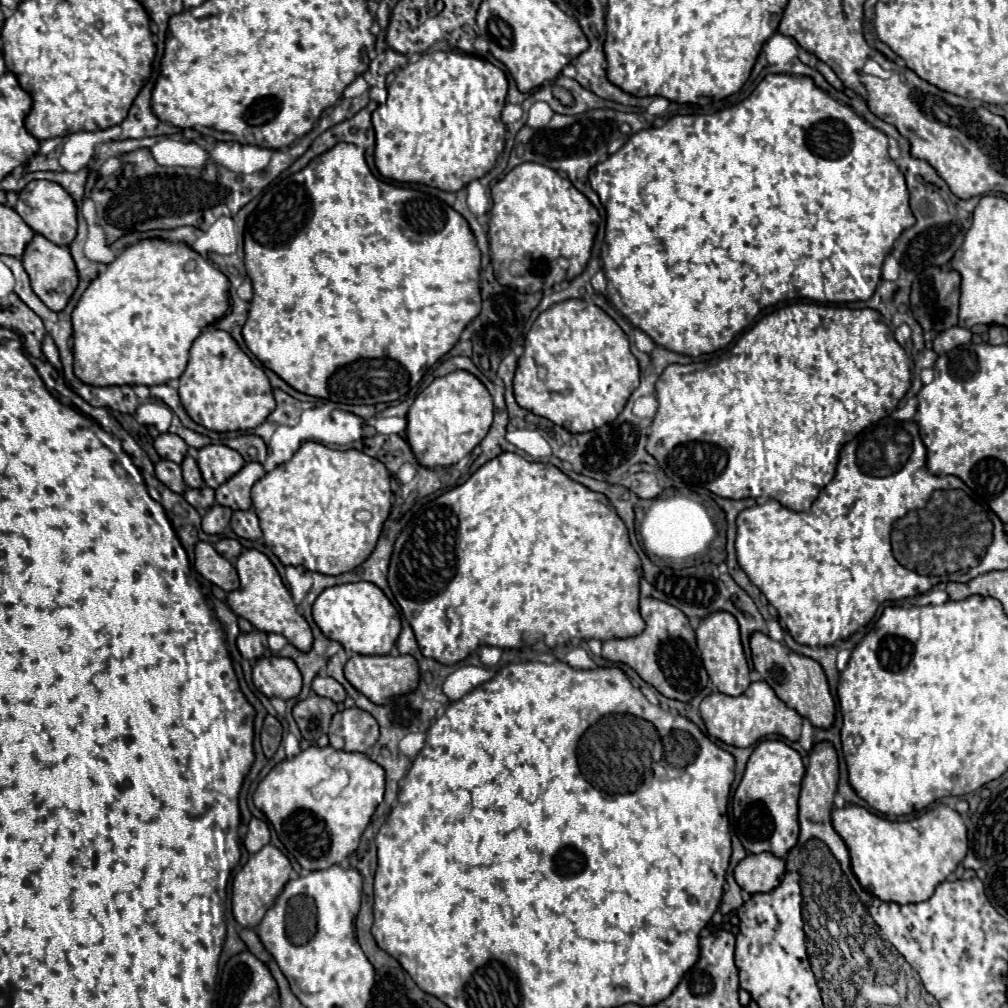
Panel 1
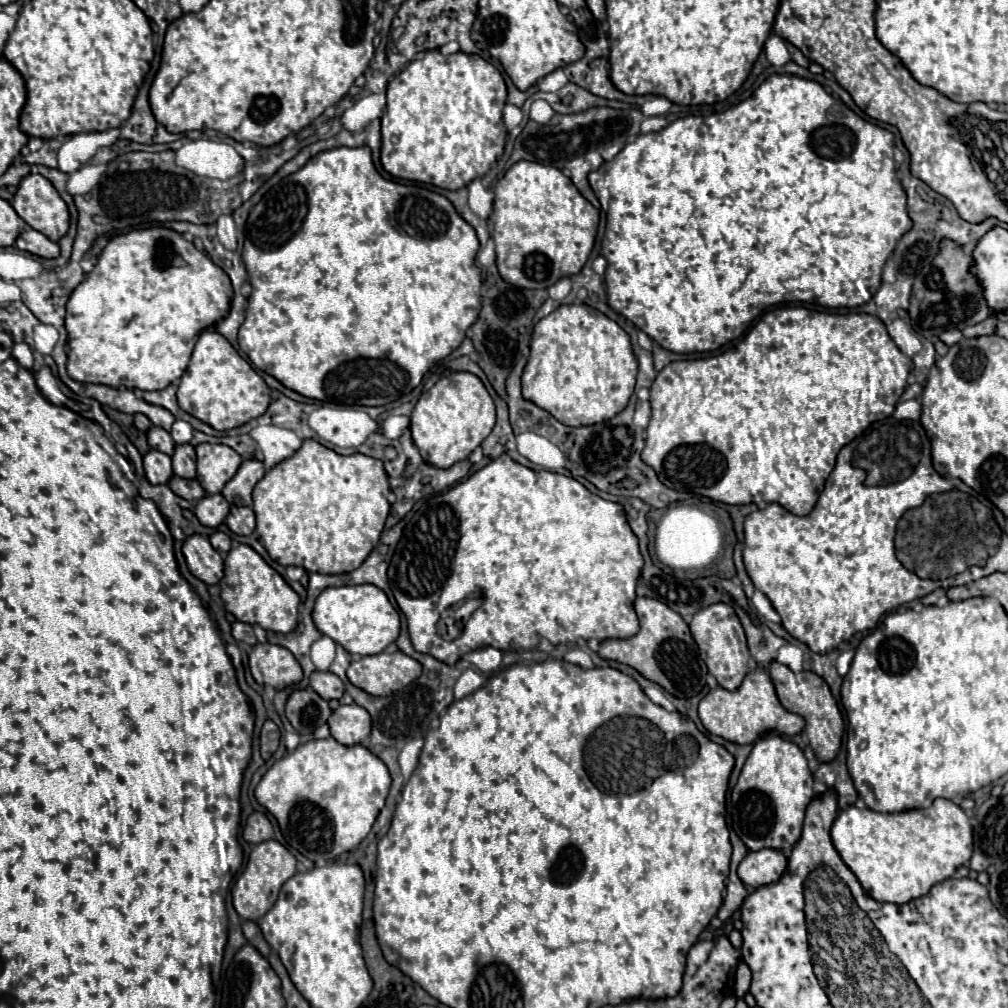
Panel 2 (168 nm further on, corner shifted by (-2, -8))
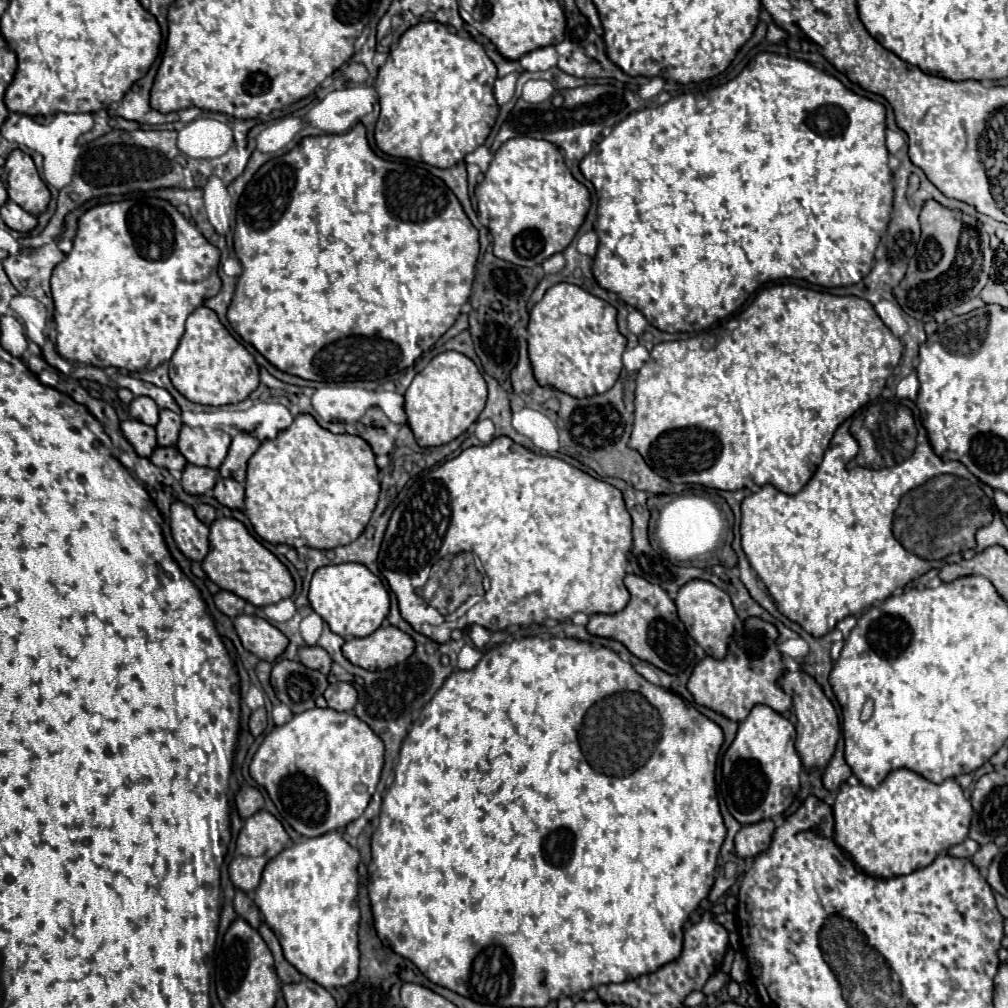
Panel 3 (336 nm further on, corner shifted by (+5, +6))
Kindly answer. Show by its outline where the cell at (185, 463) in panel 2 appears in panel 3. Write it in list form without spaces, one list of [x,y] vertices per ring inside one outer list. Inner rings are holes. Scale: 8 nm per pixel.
[[[161,409],[159,423],[155,425],[157,443],[159,445],[175,445],[181,427],[183,427],[183,423],[181,423],[181,417],[177,413],[173,413],[171,409]]]

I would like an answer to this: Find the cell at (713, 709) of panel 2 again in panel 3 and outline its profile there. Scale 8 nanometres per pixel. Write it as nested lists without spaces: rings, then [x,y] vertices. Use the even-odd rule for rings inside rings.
[[[747,617],[739,621],[725,659],[703,657],[687,681],[697,705],[705,705],[731,721],[743,721],[753,705],[769,705],[777,713],[785,713],[791,707],[791,697],[779,687],[779,677],[785,675],[785,665],[777,649],[777,627],[759,617]],[[757,653],[757,655],[753,655]]]

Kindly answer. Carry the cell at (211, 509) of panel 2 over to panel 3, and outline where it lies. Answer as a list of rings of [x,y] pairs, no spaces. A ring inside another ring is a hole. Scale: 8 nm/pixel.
[[[187,463],[181,473],[183,473],[181,487],[191,495],[201,495],[207,489],[213,489],[213,485],[217,481],[215,471],[209,467],[197,467],[197,465]]]

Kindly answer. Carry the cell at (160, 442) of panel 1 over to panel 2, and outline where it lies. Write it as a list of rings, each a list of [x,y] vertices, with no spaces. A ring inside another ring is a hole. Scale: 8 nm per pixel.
[[[152,427],[148,431],[148,445],[156,451],[162,451],[166,455],[174,455],[174,449],[176,449],[176,443],[172,441],[172,437],[168,435],[168,431],[160,429],[160,427]]]

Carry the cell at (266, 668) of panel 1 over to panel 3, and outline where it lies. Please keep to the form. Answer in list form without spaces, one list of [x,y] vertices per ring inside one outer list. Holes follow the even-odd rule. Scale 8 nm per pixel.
[[[237,615],[233,627],[243,647],[263,661],[275,661],[287,647],[287,637],[259,615]]]

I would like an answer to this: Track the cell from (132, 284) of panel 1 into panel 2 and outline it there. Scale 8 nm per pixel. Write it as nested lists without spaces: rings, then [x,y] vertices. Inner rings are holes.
[[[152,227],[116,235],[108,241],[98,265],[72,291],[66,303],[68,329],[68,375],[80,383],[96,383],[108,387],[128,387],[142,391],[160,391],[178,381],[188,367],[194,337],[210,325],[224,319],[230,311],[232,285],[230,277],[210,261],[210,257],[194,247],[184,235]]]

